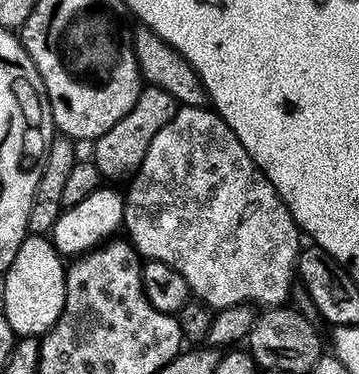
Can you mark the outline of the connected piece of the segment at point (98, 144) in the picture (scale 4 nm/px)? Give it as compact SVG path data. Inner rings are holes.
M150 84L142 88L139 99L135 99L135 107L131 107L131 111L127 111L127 115L123 115L123 119L119 119L119 123L115 123L111 131L107 131L107 135L99 135L97 140L92 142L93 165L109 180L106 182L124 182L132 178L143 163L143 155L147 155L147 147L151 147L151 139L155 139L155 135L159 135L162 127L167 127L167 123L171 123L178 108L179 102L171 95L167 95L167 91Z

